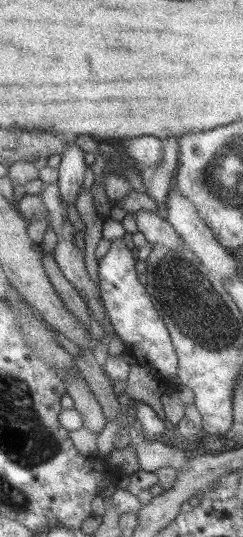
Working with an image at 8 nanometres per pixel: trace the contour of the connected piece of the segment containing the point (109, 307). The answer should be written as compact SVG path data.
M122 238L110 240L108 251L104 253L104 257L98 259L97 263L101 303L115 335L124 343L126 351L134 357L137 364L147 369L163 389L177 390L180 386L176 375L177 355L171 345L171 337L162 318L154 309L146 288L136 278L138 275L134 263L136 263L135 252L124 245Z

